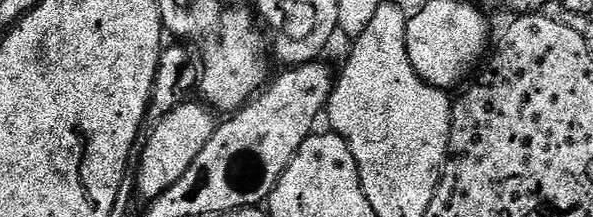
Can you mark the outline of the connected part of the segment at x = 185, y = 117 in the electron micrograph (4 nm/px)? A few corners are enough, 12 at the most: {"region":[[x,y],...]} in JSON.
{"region":[[180,103],[143,140],[141,200],[157,199],[206,149],[217,116]]}

